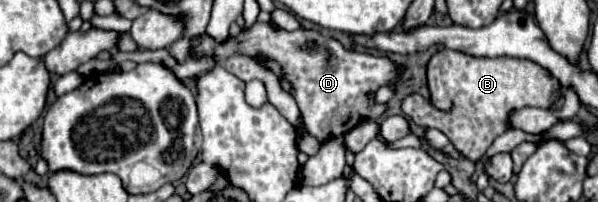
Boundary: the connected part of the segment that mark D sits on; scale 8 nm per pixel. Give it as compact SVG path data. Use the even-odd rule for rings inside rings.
M255 23L253 29L241 31L239 41L227 39L217 45L211 37L201 37L193 47L195 57L215 55L217 63L223 63L233 53L243 53L255 57L257 53L275 59L283 65L285 77L293 85L293 97L305 119L307 131L321 143L333 137L345 135L357 123L365 119L377 119L385 105L373 103L373 93L381 85L389 85L397 79L397 69L387 57L373 57L359 51L347 51L339 41L323 37L315 29L297 29L287 33L283 29L271 29L269 23Z

